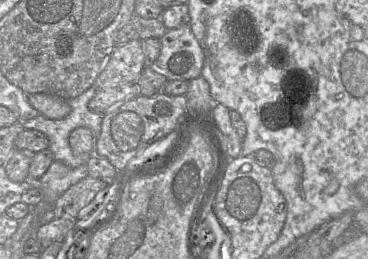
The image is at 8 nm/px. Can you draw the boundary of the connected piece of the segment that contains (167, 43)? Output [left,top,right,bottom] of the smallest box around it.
[154,25,204,80]

